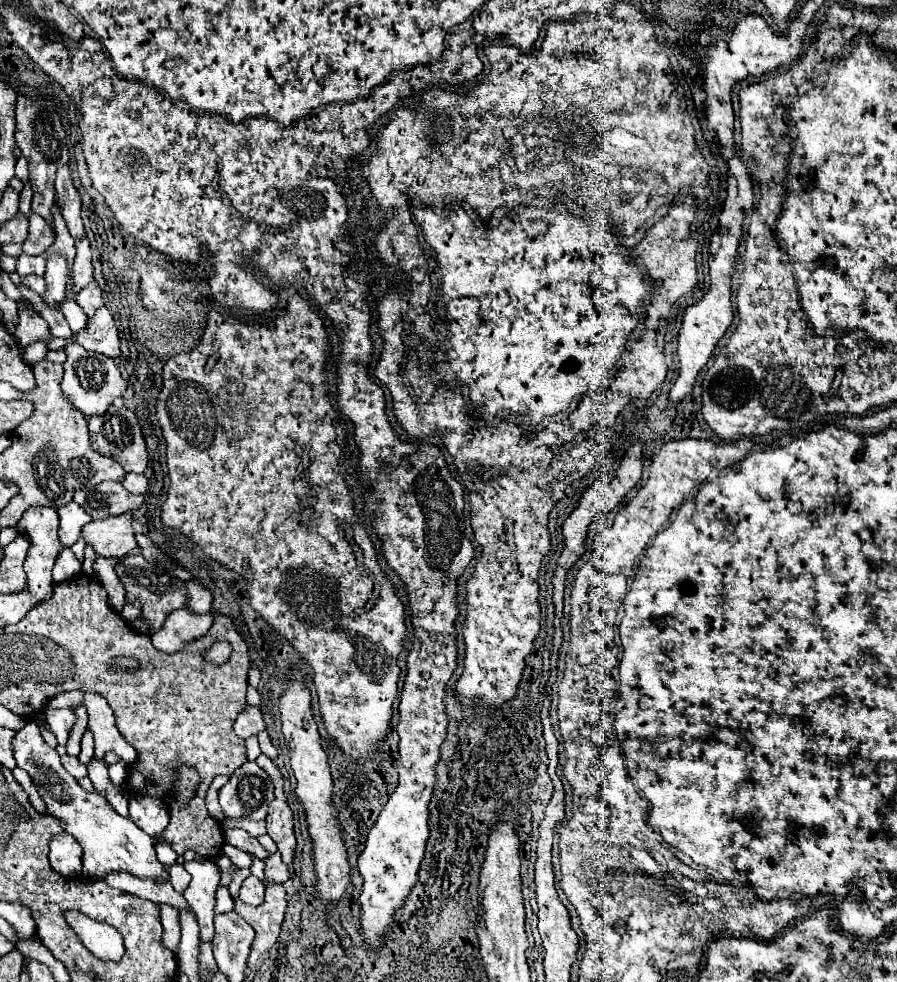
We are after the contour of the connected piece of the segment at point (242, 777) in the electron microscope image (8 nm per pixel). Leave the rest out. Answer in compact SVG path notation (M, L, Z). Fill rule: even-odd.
M245 762L231 780L221 788L219 802L223 806L225 818L251 818L251 820L263 820L267 814L267 806L273 800L273 784L267 772L261 772L261 768L255 762Z

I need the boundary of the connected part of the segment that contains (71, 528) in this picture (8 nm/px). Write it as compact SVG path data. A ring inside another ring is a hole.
M69 502L69 504L61 506L57 512L61 518L59 538L61 538L63 546L71 546L81 538L81 530L87 522L91 522L91 516L87 516L87 512L77 502Z

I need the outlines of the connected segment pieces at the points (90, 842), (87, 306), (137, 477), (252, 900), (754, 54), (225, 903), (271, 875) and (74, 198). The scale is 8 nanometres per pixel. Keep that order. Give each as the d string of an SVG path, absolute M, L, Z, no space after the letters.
M29 720L23 730L19 730L13 738L13 758L21 770L25 770L33 784L37 786L47 814L59 820L83 848L83 878L101 880L113 870L127 870L141 878L155 878L167 880L167 872L163 864L159 864L155 856L155 838L145 834L141 828L135 826L133 820L119 816L101 794L85 792L77 780L63 768L61 758L55 748L45 744L41 738L39 726Z
M91 280L77 296L75 302L79 302L79 306L87 312L87 316L93 316L97 308L103 306L103 298L101 298L101 288L95 280Z
M127 474L125 480L123 480L123 486L131 494L145 494L145 490L147 490L147 478L143 474Z
M249 876L249 878L245 878L245 882L241 886L239 898L249 906L259 906L259 904L263 904L263 894L265 894L265 884L261 880L257 880L255 876Z
M745 16L741 18L741 22L737 24L733 38L729 40L729 50L739 52L739 56L743 58L743 62L749 68L749 74L755 78L761 78L769 72L773 72L775 68L779 68L781 64L791 64L799 58L801 52L801 42L803 42L803 30L797 28L797 36L777 36L767 22L761 16Z
M219 886L215 900L217 900L215 902L215 914L225 914L225 912L233 910L233 898L231 898L231 894L229 894L227 888Z
M279 852L271 854L267 860L265 860L265 882L275 882L275 884L285 884L291 876L289 868L283 864Z
M67 164L61 166L59 172L57 172L57 178L55 178L55 196L57 196L57 202L61 206L61 214L63 214L65 222L67 222L69 232L75 238L83 236L85 230L83 230L83 220L81 220L81 194L73 186L71 172L69 172Z

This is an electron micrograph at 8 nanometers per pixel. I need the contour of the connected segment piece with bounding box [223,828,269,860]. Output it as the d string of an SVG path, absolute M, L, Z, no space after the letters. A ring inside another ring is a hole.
M225 828L223 834L225 834L225 842L227 844L231 844L231 846L235 846L235 848L247 852L247 854L251 854L253 858L265 860L269 856L269 852L265 852L265 848L257 842L257 838L253 838L251 834L247 834L241 828Z

